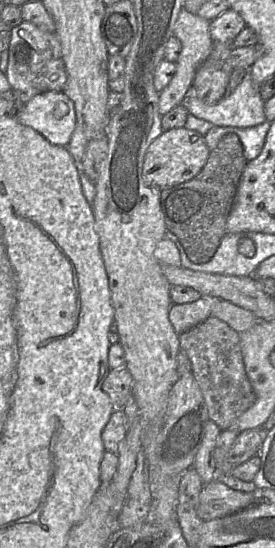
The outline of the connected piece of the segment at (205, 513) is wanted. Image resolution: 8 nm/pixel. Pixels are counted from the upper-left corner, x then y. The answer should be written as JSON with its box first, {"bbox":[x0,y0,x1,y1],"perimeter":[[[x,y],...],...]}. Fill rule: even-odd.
{"bbox":[197,478,254,521],"perimeter":[[[215,478],[210,483],[203,484],[197,513],[203,521],[209,521],[241,510],[254,500],[253,491],[236,491]]]}

